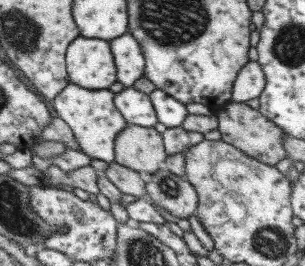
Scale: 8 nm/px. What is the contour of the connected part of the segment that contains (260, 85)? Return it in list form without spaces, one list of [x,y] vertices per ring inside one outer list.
[[[248,61],[238,71],[231,88],[231,102],[245,102],[255,99],[264,88],[264,75],[257,61]]]

